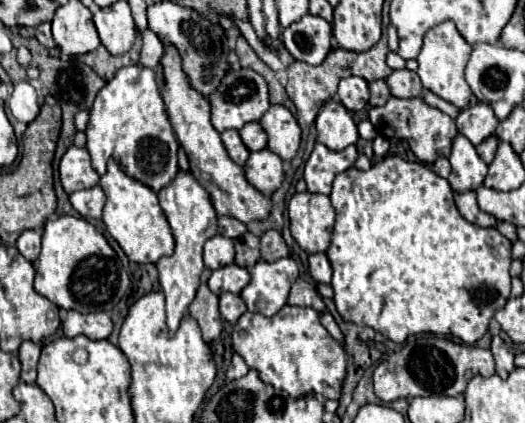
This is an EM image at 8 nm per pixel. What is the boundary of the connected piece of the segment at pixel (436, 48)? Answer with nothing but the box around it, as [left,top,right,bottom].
[417,20,473,108]

